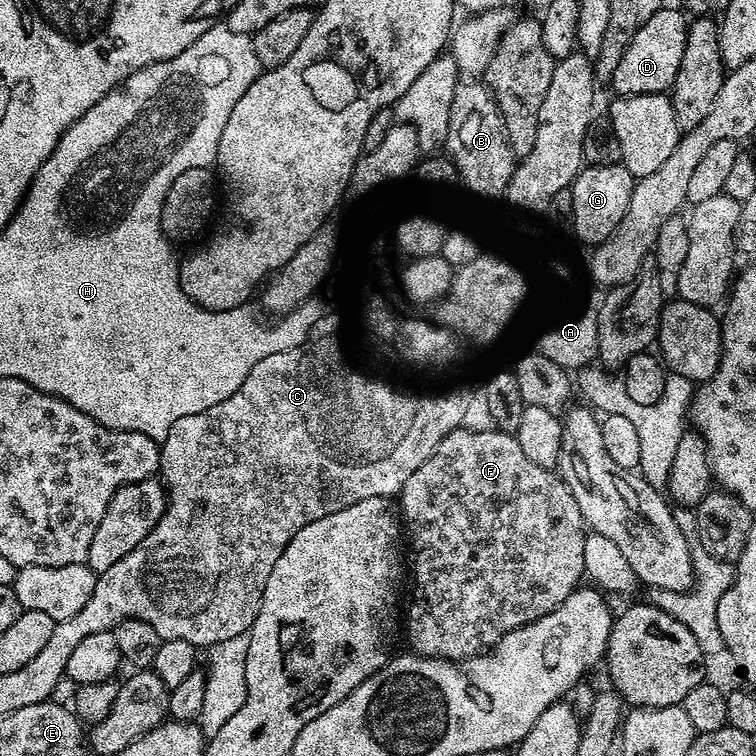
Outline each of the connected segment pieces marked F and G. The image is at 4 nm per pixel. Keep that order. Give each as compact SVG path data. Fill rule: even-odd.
M463 426L454 429L450 434L442 440L438 447L434 450L434 454L430 454L430 458L426 462L422 462L422 466L418 466L418 470L414 470L414 474L410 474L408 481L404 483L403 490L398 494L400 500L400 508L398 504L398 512L402 517L402 528L406 533L406 540L412 543L412 601L408 604L408 644L413 653L417 656L437 656L439 660L454 660L463 662L469 660L471 656L479 656L496 647L506 634L510 634L510 630L521 628L527 624L532 624L538 618L542 618L546 614L550 614L550 610L554 610L558 606L562 606L566 602L566 598L571 592L581 587L584 575L584 559L582 558L582 550L584 549L584 537L586 535L586 525L582 518L582 510L578 510L578 502L574 502L574 494L570 494L570 490L560 479L559 475L551 468L543 468L537 466L536 463L530 462L530 458L526 458L526 454L522 451L522 446L518 446L515 435L511 432L502 432L493 430L491 432L471 432L469 428Z
M623 164L585 166L580 169L573 180L572 190L572 223L571 231L587 246L595 246L609 240L614 230L630 206L630 194L634 190L637 177L630 174Z

